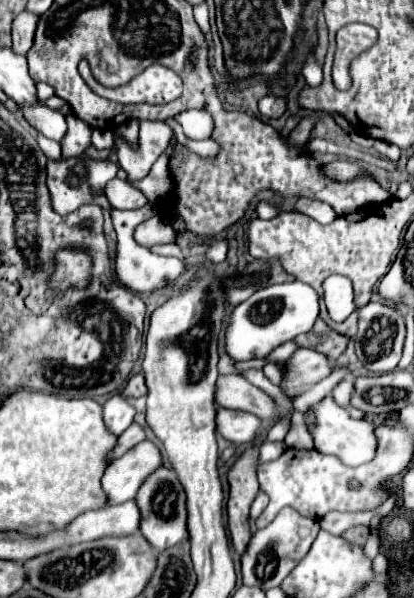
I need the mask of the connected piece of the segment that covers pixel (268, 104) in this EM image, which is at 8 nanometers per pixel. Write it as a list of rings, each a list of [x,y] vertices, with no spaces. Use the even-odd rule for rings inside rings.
[[[263,97],[259,101],[259,113],[263,117],[281,117],[285,113],[285,99],[281,99],[281,97]]]

